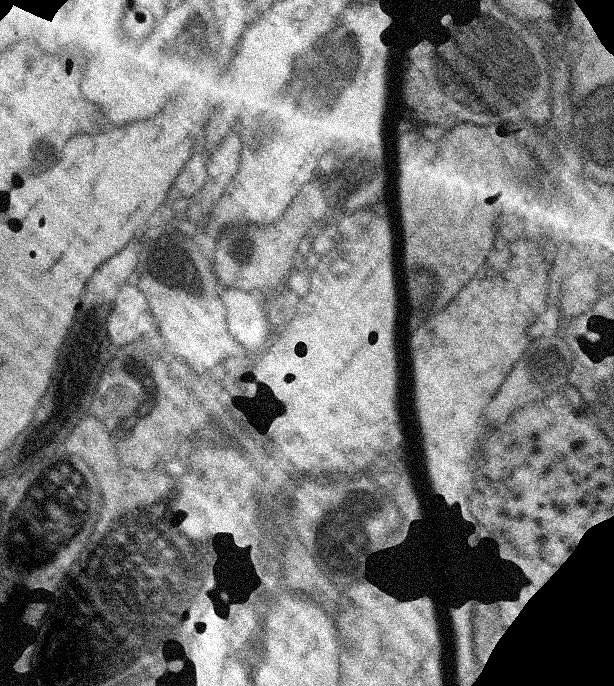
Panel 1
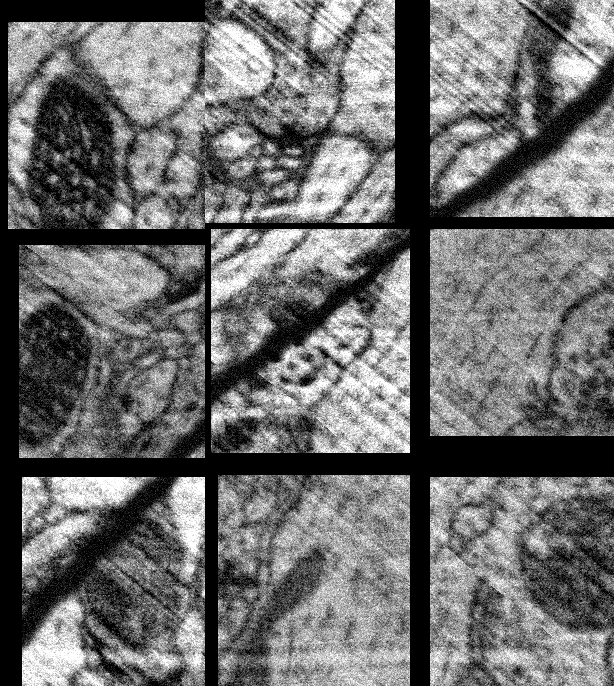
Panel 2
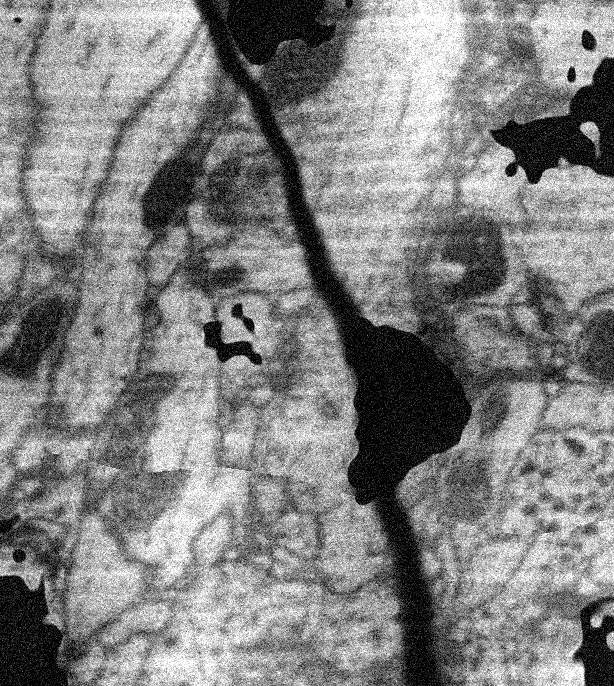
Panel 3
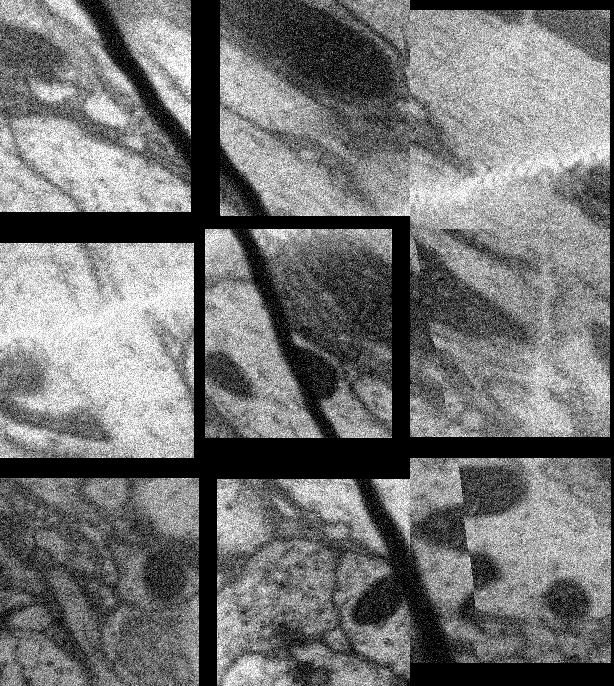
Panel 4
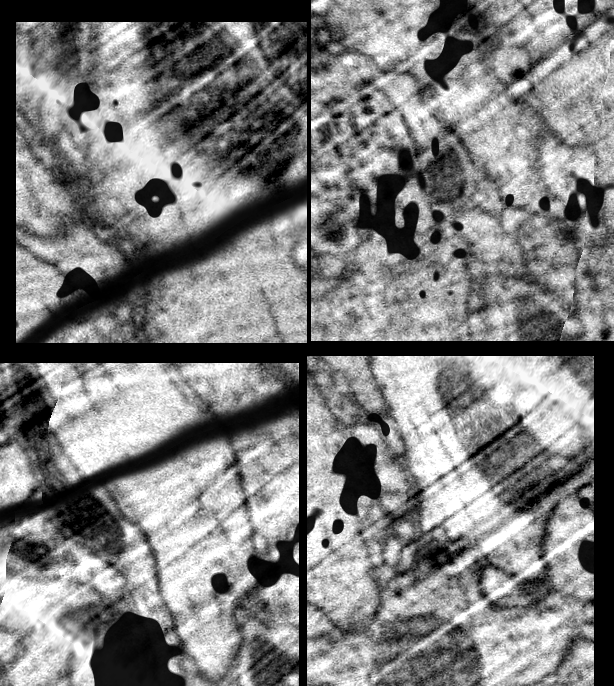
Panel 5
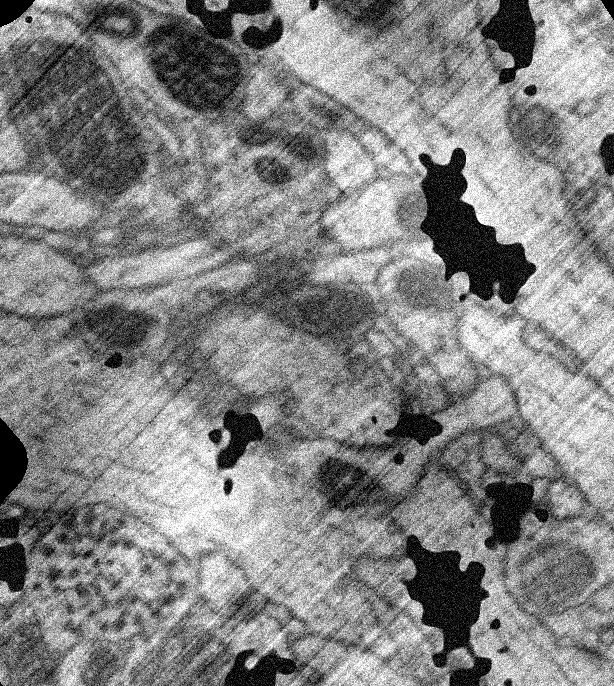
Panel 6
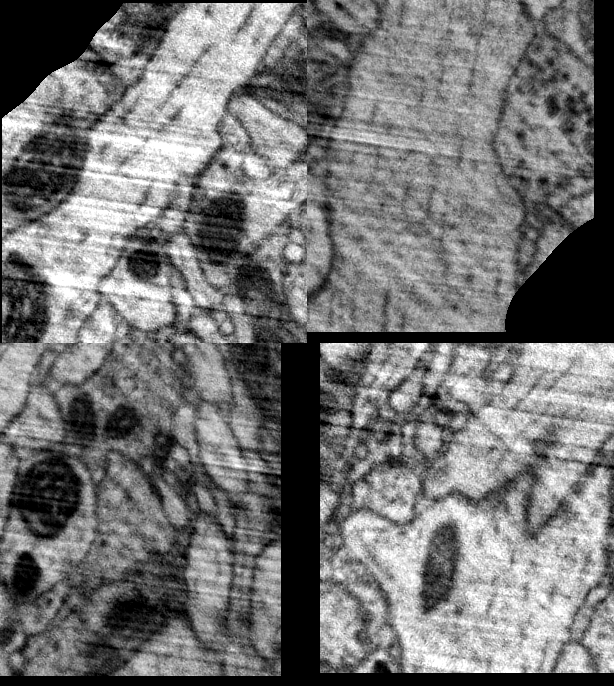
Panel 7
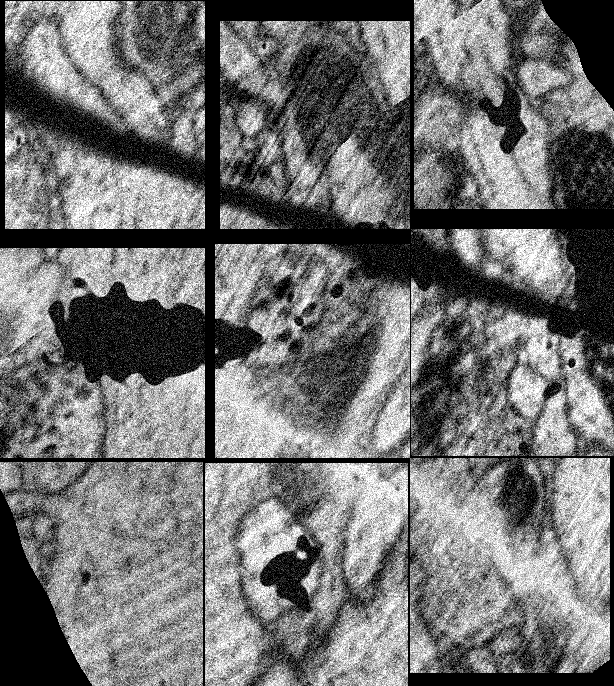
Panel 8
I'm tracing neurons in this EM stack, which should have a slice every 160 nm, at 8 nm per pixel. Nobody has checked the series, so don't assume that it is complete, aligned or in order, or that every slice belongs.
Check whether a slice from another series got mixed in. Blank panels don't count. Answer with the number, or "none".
4

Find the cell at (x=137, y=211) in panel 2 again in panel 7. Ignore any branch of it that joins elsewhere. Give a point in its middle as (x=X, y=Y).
(x=96, y=335)

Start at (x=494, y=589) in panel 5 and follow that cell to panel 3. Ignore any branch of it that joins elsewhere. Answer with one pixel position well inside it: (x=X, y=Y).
(x=147, y=617)

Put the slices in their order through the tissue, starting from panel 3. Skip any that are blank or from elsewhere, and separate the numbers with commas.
3, 5, 1, 6, 7, 8, 2

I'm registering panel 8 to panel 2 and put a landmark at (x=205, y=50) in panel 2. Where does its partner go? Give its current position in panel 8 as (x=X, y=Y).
(x=537, y=501)

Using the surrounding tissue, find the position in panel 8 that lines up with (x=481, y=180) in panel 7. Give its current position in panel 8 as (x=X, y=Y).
(x=107, y=476)

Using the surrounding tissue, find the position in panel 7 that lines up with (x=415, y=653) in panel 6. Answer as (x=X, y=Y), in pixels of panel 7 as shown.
(x=587, y=485)

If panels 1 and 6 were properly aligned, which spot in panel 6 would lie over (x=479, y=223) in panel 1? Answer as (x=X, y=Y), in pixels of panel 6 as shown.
(x=381, y=563)

